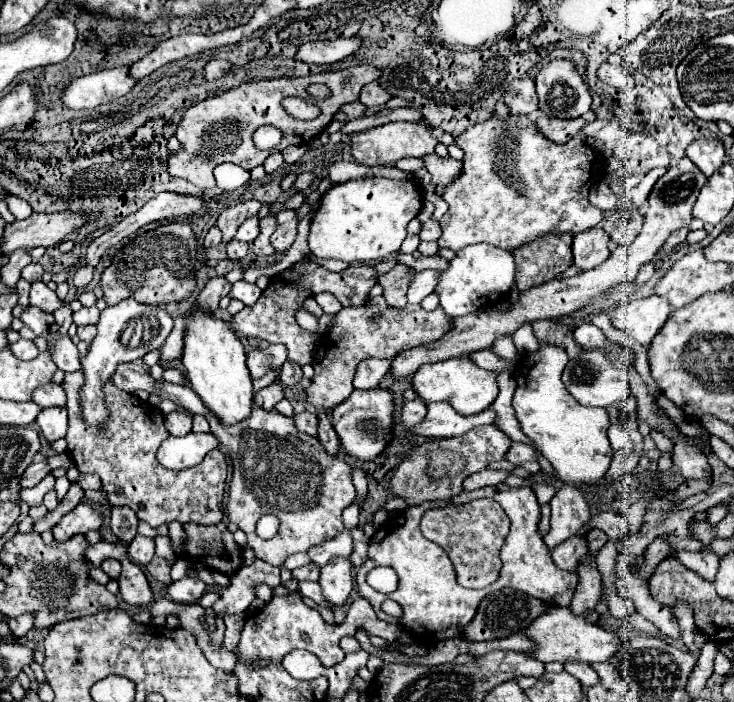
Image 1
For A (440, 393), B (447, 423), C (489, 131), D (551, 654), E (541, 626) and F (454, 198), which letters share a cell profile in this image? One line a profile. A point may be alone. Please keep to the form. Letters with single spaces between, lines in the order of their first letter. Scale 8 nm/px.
A
B
C F
D E

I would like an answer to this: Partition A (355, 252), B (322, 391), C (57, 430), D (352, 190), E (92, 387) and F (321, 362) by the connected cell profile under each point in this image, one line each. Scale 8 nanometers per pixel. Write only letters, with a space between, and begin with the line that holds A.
A D
B F
C
E

